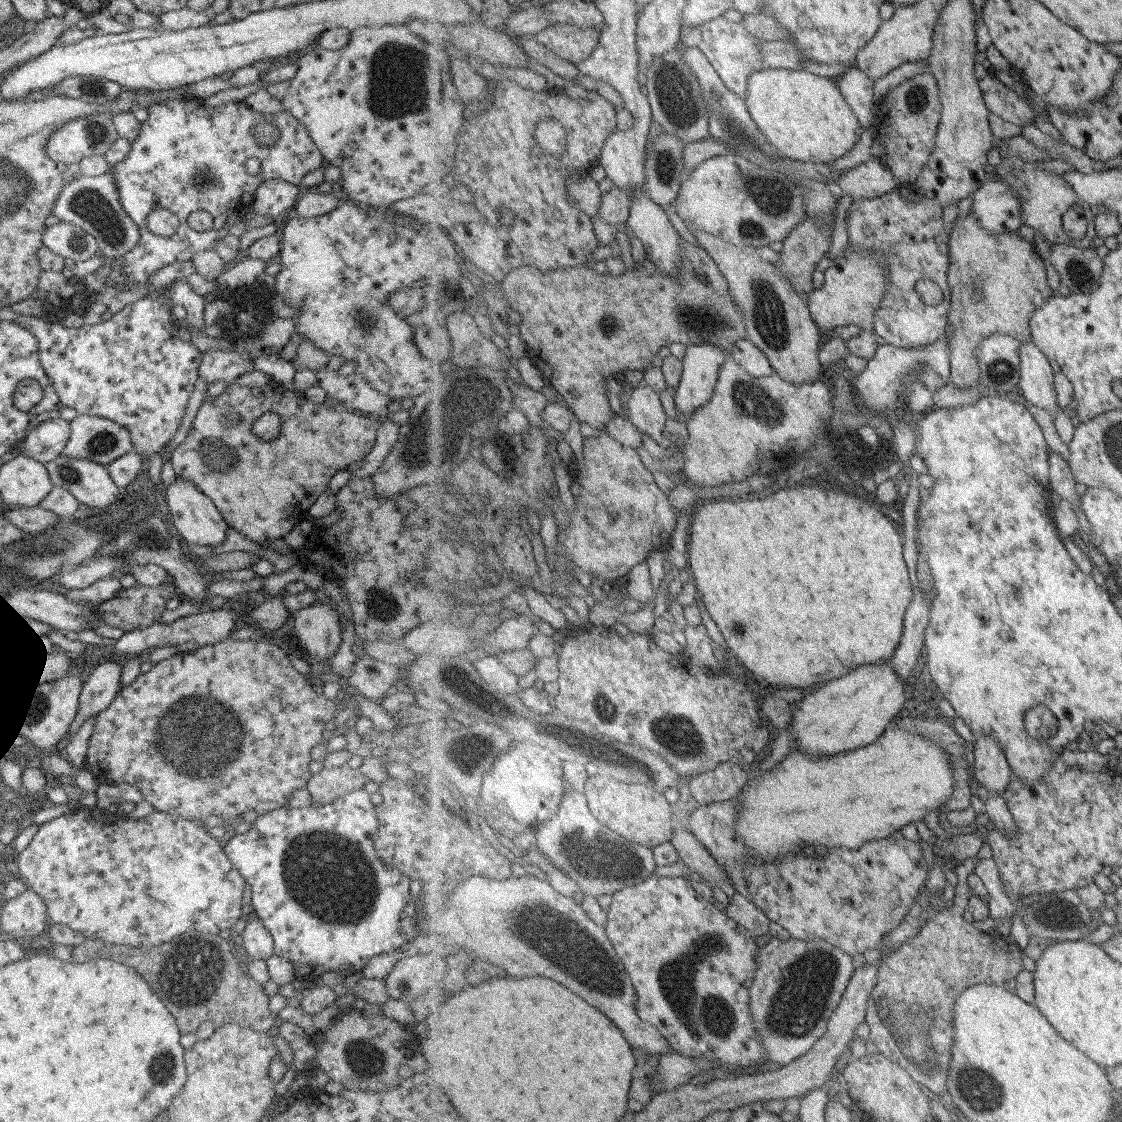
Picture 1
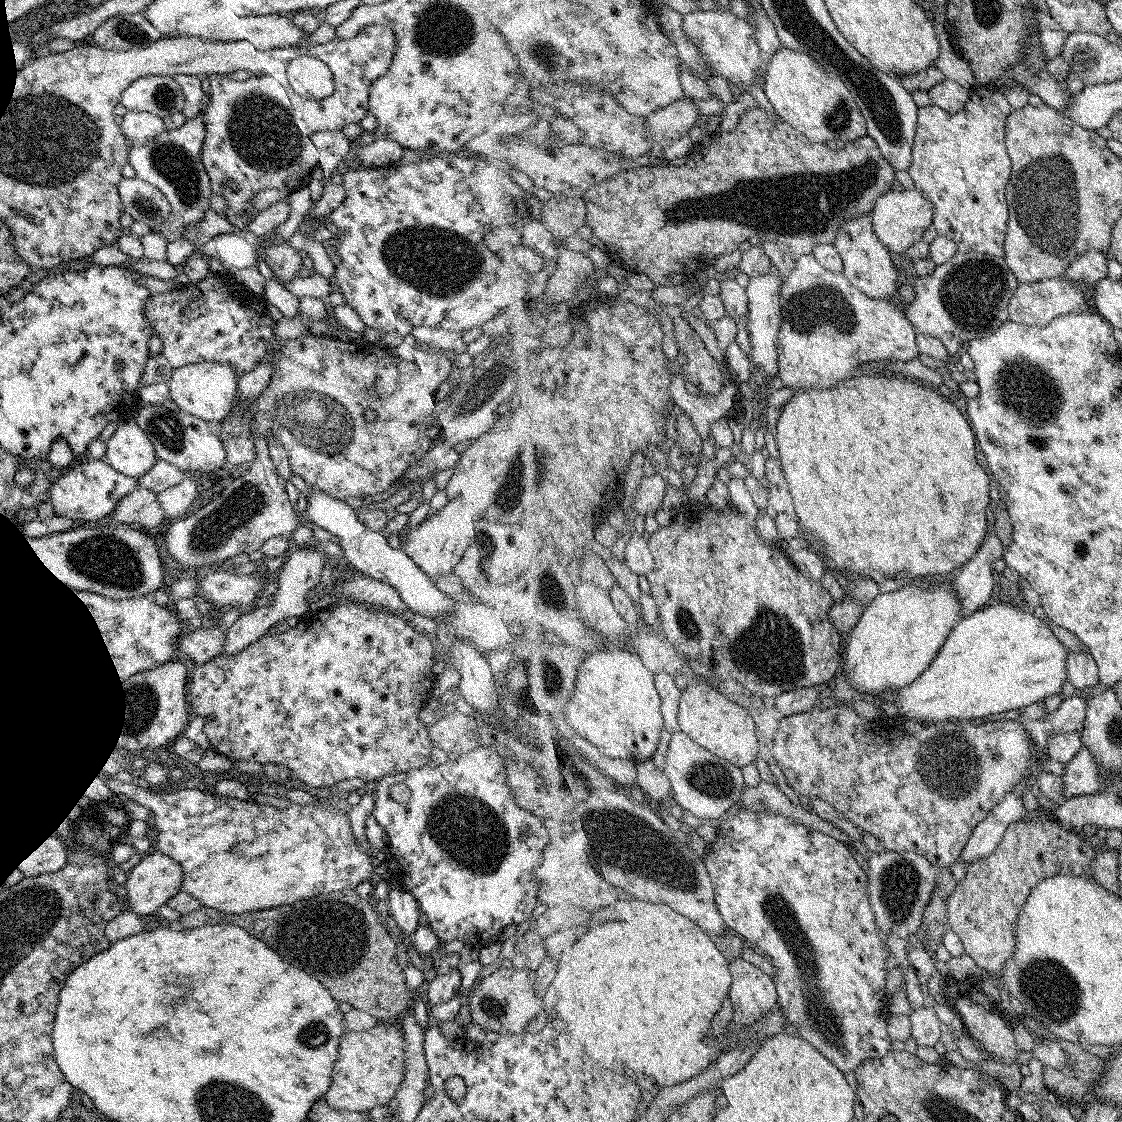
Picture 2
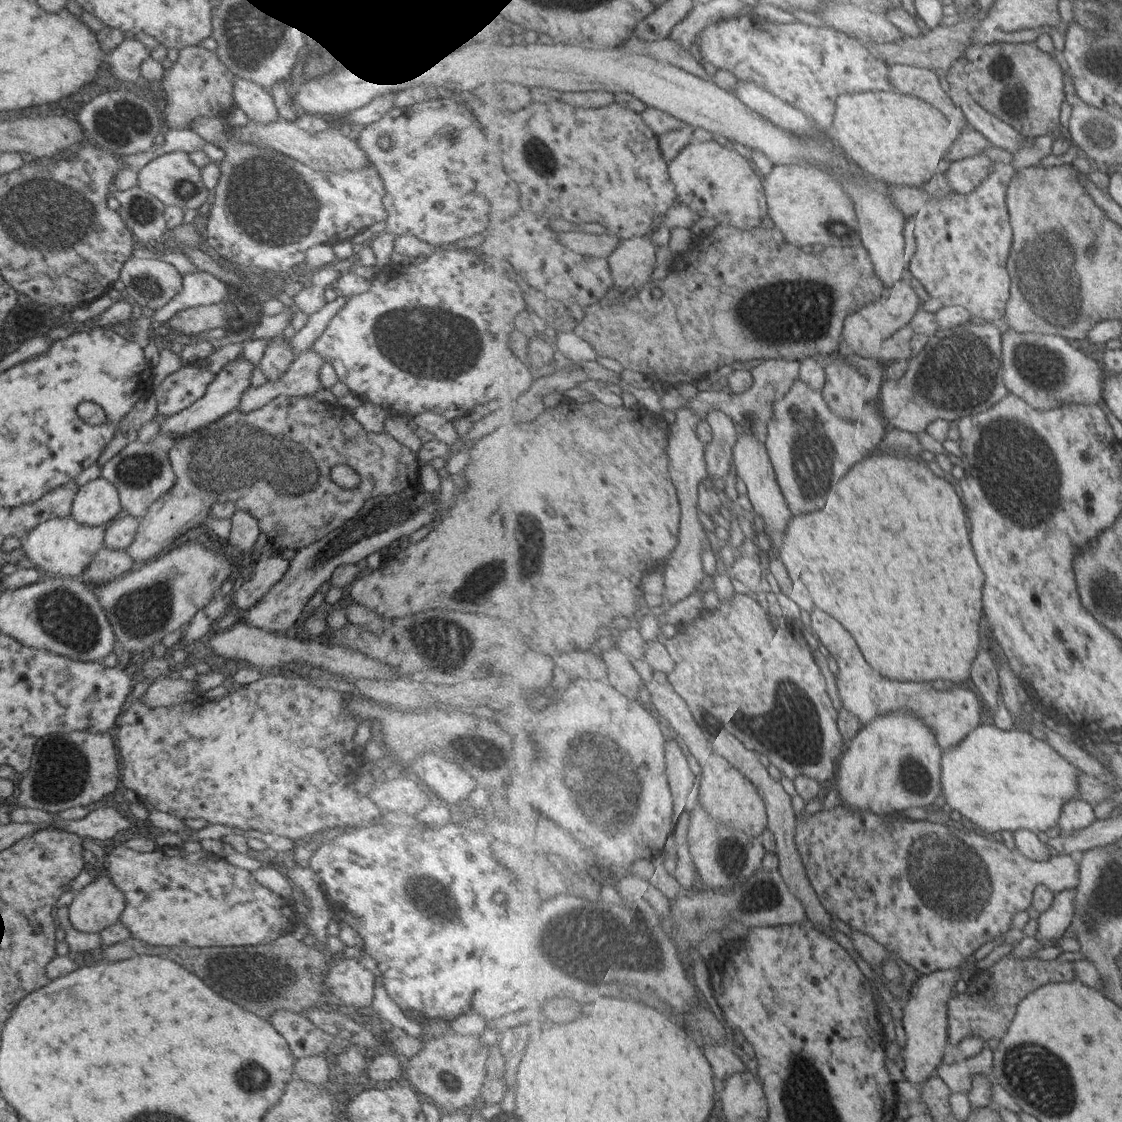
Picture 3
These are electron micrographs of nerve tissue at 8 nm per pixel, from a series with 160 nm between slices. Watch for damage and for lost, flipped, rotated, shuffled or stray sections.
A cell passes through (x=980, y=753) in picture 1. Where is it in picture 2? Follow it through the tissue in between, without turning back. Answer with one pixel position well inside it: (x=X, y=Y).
(x=1083, y=670)

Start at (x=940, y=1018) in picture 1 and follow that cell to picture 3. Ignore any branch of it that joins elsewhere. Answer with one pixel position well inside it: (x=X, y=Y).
(x=988, y=1008)

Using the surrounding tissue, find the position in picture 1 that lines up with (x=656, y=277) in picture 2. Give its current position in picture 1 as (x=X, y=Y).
(x=574, y=387)

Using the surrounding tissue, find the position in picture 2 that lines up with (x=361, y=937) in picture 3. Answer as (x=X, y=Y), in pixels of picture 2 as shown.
(x=412, y=876)

